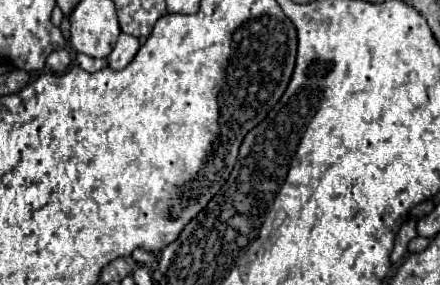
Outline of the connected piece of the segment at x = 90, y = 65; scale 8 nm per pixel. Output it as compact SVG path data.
M77 53L75 61L77 61L77 65L79 65L81 69L85 69L85 71L89 71L89 73L95 73L95 71L107 67L107 61L97 61L97 59L93 59L93 57L89 57L89 55L83 55L83 53Z

